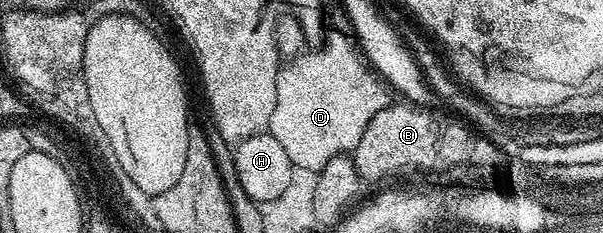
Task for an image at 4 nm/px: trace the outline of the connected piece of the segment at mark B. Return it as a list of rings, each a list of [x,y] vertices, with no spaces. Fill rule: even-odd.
[[[408,101],[399,102],[390,102],[371,117],[367,129],[363,129],[363,137],[359,137],[359,145],[351,152],[362,180],[385,179],[396,171],[417,171],[438,162],[437,142],[441,133],[439,123],[433,120],[433,111]]]

